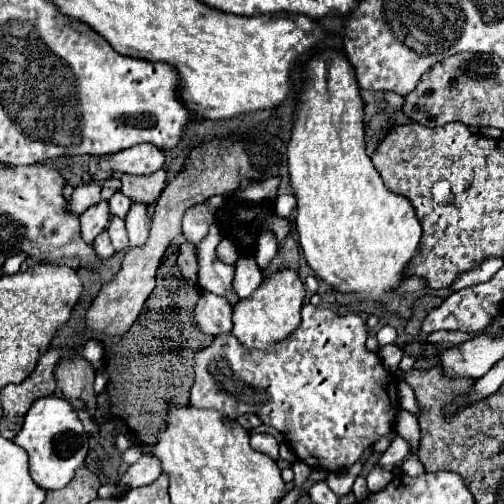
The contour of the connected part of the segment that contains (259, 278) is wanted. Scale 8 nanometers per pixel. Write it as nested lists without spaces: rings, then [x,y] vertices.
[[[241,255],[241,259],[235,263],[235,281],[233,281],[233,291],[241,297],[247,299],[253,291],[259,289],[263,283],[263,273],[257,267],[253,257]]]

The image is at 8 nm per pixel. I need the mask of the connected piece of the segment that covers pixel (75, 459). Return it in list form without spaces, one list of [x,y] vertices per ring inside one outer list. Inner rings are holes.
[[[55,395],[41,397],[31,405],[21,431],[13,441],[29,453],[29,473],[41,489],[63,489],[89,453],[89,435],[85,433],[77,411],[69,405],[69,401]]]

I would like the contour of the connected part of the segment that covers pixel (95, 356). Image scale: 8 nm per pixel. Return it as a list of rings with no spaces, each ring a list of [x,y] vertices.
[[[89,341],[87,345],[83,345],[81,355],[85,357],[85,361],[89,361],[93,365],[95,371],[99,371],[103,367],[103,347],[99,341]]]

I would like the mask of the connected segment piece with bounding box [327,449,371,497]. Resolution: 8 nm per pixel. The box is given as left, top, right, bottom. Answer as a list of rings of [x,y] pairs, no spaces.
[[[367,449],[365,451],[365,455],[363,455],[363,459],[361,461],[357,461],[355,465],[351,465],[351,469],[345,469],[345,471],[337,471],[337,473],[329,473],[329,477],[327,477],[327,485],[331,487],[331,491],[335,493],[335,495],[345,495],[345,493],[349,493],[351,491],[351,487],[353,487],[353,481],[355,481],[355,477],[363,471],[363,461],[367,459],[371,455],[371,449]]]

